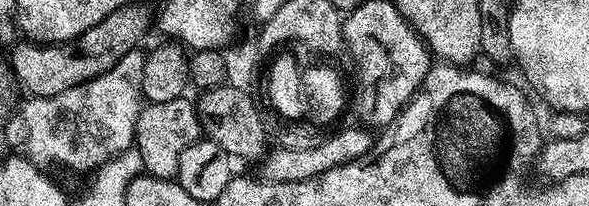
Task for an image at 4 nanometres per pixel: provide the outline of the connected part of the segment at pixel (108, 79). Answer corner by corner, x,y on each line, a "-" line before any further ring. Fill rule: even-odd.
139,49
130,51
113,69
93,77
88,83
65,89
65,93
28,98
21,106
21,131
27,134
26,154
44,165
95,173
111,159
131,151
139,112
145,103
145,55
141,52

